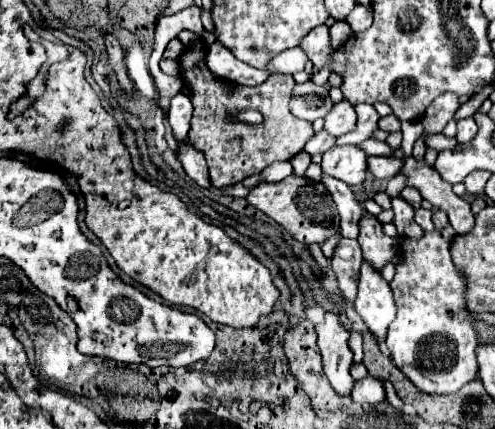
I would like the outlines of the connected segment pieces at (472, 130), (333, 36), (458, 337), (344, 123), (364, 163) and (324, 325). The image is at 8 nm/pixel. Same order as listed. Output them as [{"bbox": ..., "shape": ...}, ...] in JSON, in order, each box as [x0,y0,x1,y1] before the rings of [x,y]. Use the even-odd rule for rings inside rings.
[{"bbox":[456,118,478,144],"shape":[[[464,118],[464,120],[458,120],[458,132],[456,132],[456,140],[458,140],[460,144],[470,142],[470,140],[476,136],[476,130],[478,130],[478,126],[476,126],[474,118]]]},{"bbox":[330,20,352,48],"shape":[[[338,20],[338,22],[334,22],[334,24],[330,26],[330,40],[332,40],[332,44],[334,44],[336,48],[338,48],[338,44],[344,44],[350,34],[352,34],[352,28],[350,28],[350,24],[344,22],[344,20]]]},{"bbox":[386,232,478,394],"shape":[[[424,232],[422,238],[400,238],[398,244],[400,262],[396,264],[396,274],[392,278],[394,298],[398,314],[388,328],[386,344],[394,364],[404,372],[404,376],[426,394],[454,394],[464,384],[476,378],[478,374],[478,334],[474,328],[472,314],[466,308],[466,276],[456,268],[450,254],[450,242],[446,242],[440,232]]]},{"bbox":[324,100,356,138],"shape":[[[342,100],[340,104],[334,104],[334,108],[328,112],[326,124],[324,124],[324,128],[336,138],[354,130],[354,126],[356,126],[356,110],[346,100]]]},{"bbox":[322,146,368,186],"shape":[[[334,146],[322,156],[322,170],[348,186],[362,184],[368,172],[368,154],[358,146]]]},{"bbox":[316,312,354,394],"shape":[[[326,312],[324,320],[316,324],[318,334],[318,346],[322,352],[322,364],[324,372],[338,390],[338,394],[350,394],[354,378],[350,374],[352,366],[352,350],[348,346],[350,330],[342,326],[340,316],[336,312]]]}]

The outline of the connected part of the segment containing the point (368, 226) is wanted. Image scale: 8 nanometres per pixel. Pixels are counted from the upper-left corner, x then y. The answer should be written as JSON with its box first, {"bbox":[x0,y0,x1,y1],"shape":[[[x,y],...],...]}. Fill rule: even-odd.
{"bbox":[360,210,396,270],"shape":[[[364,210],[366,214],[360,220],[360,248],[364,252],[364,258],[370,260],[378,270],[396,254],[396,238],[390,238],[382,232],[380,220]]]}

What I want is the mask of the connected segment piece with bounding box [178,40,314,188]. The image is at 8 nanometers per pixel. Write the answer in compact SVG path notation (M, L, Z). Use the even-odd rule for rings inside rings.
M202 40L192 42L186 52L178 58L180 78L188 86L194 104L192 128L188 132L190 142L204 152L208 168L210 168L210 182L216 188L224 188L236 182L242 182L246 176L260 174L266 166L276 160L290 160L294 158L306 142L314 136L312 122L300 120L290 112L292 90L296 86L294 78L288 74L270 76L264 84L248 88L248 86L232 86L228 80L212 74L206 66L206 46ZM240 108L256 108L262 112L262 124L246 124L240 120L232 120Z

